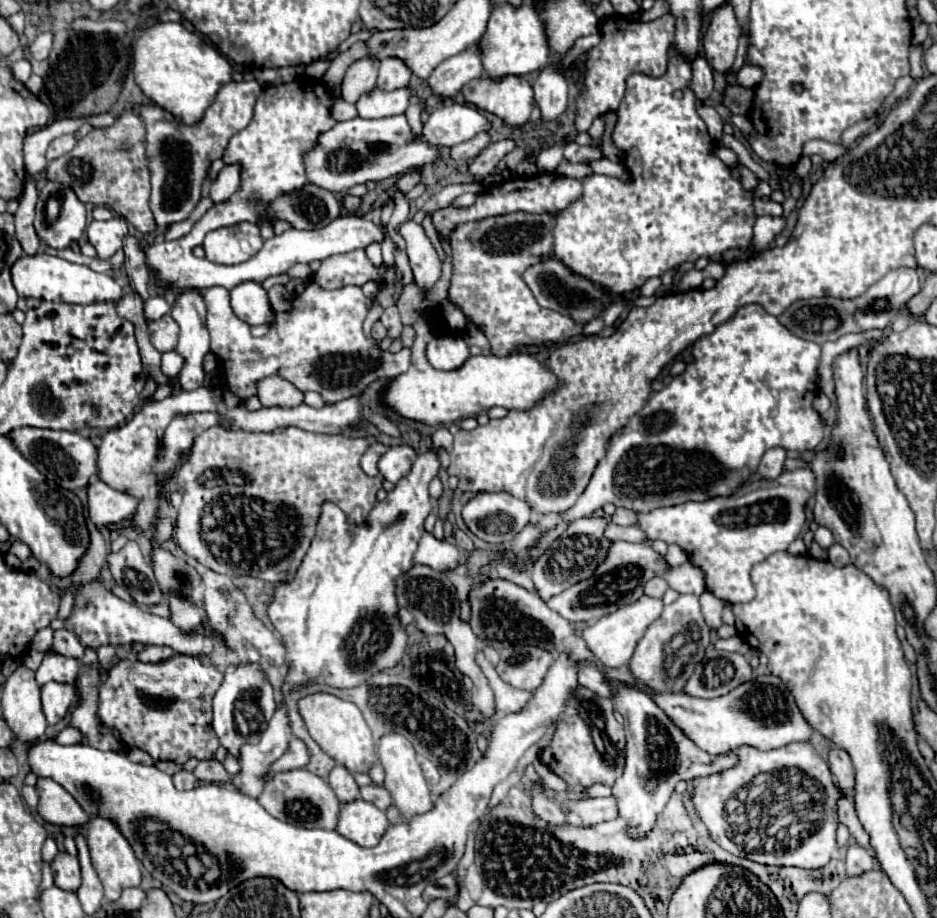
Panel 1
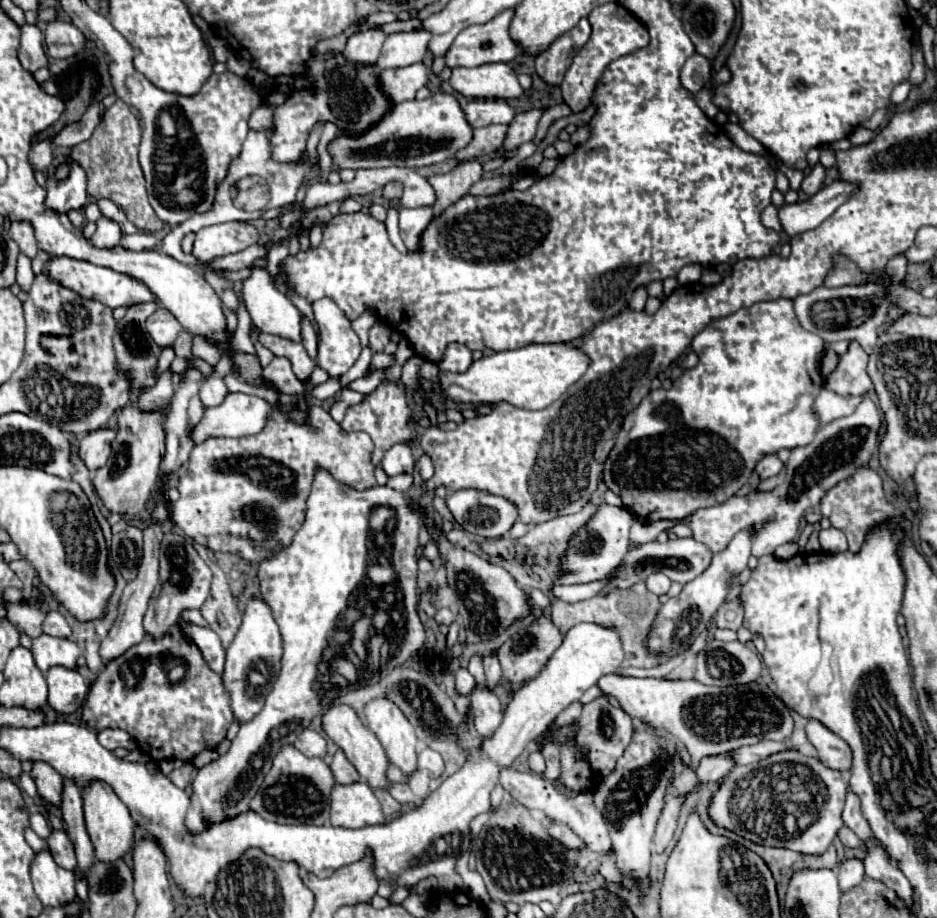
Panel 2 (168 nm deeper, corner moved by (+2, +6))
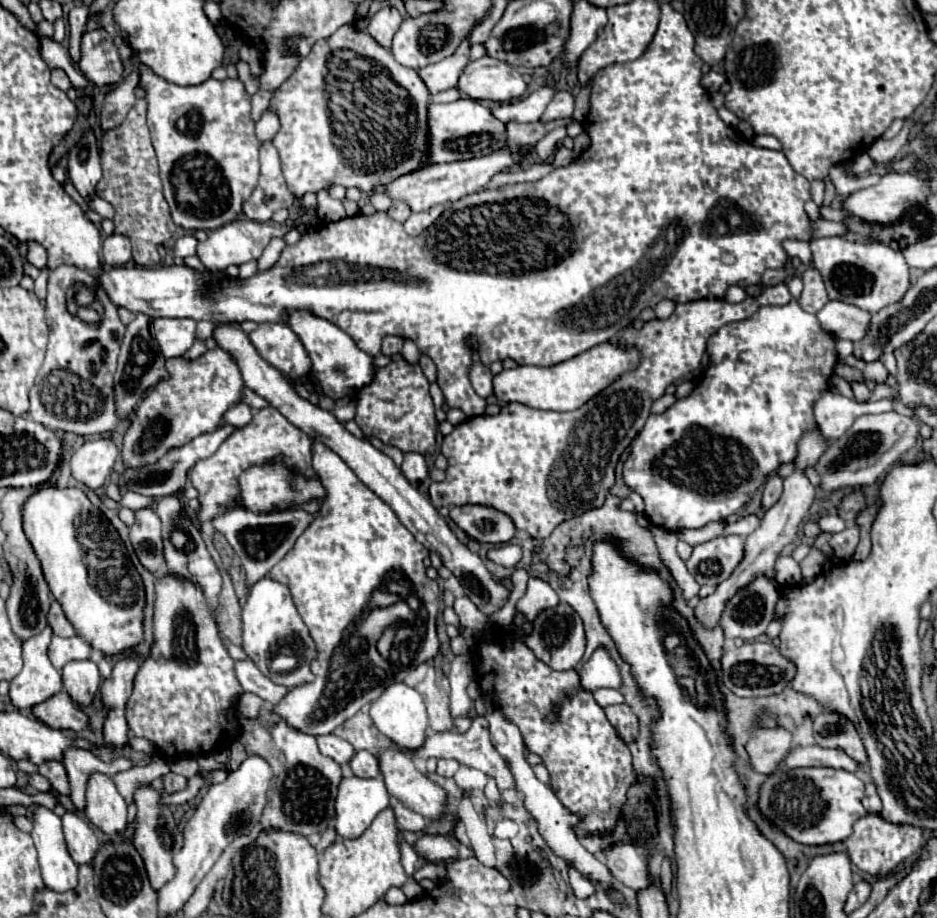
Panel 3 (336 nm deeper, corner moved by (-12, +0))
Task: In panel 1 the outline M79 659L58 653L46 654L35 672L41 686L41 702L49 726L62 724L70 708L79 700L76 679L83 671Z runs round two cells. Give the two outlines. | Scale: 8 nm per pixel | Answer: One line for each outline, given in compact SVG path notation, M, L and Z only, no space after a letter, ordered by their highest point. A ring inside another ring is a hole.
M58 653L46 654L35 672L35 679L41 687L47 682L53 681L75 685L83 667L79 659L71 656Z
M47 682L41 687L41 702L49 726L62 724L70 708L79 700L77 688L63 682Z

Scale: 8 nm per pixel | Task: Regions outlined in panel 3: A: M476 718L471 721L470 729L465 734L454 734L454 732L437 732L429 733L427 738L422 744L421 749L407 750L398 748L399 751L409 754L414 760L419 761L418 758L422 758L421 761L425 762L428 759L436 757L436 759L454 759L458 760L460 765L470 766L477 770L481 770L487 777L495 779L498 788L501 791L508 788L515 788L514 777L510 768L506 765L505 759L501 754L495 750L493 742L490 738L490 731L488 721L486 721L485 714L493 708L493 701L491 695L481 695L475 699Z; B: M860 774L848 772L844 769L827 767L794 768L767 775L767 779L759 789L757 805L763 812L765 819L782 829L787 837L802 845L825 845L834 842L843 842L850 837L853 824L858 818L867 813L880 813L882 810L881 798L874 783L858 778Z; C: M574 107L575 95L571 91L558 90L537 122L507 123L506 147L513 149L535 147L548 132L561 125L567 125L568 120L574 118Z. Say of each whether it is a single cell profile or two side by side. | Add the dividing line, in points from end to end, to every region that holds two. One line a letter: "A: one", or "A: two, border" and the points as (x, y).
A: one
B: two, border (866, 781), (864, 783), (864, 794), (861, 803), (867, 812)
C: two, border (539, 120), (550, 121), (556, 118), (567, 120)

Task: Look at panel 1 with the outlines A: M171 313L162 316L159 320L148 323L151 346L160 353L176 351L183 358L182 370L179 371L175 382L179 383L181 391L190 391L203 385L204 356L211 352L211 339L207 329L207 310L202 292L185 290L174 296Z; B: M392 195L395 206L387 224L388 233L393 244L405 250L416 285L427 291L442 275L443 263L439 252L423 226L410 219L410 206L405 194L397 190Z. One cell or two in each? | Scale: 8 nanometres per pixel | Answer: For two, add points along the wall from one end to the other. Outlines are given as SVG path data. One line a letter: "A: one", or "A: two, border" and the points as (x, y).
A: two, border (171, 313), (171, 317), (178, 327), (178, 339), (175, 350)
B: two, border (409, 219), (405, 220), (396, 230), (405, 243), (405, 249)

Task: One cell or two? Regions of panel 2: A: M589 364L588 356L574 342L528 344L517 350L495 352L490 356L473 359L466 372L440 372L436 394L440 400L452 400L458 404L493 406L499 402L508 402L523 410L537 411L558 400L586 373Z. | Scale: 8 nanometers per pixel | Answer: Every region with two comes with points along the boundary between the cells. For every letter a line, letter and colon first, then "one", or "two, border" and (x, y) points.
A: one

